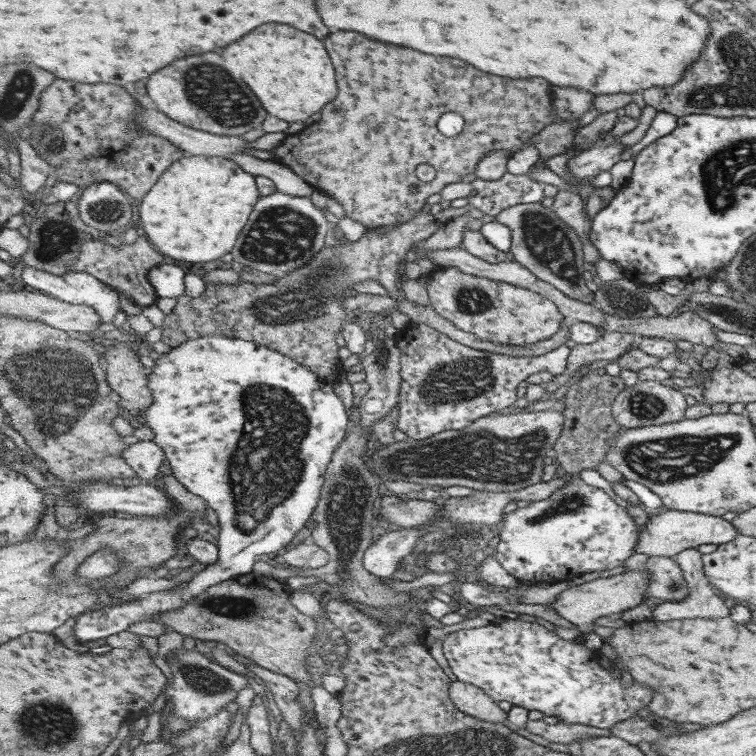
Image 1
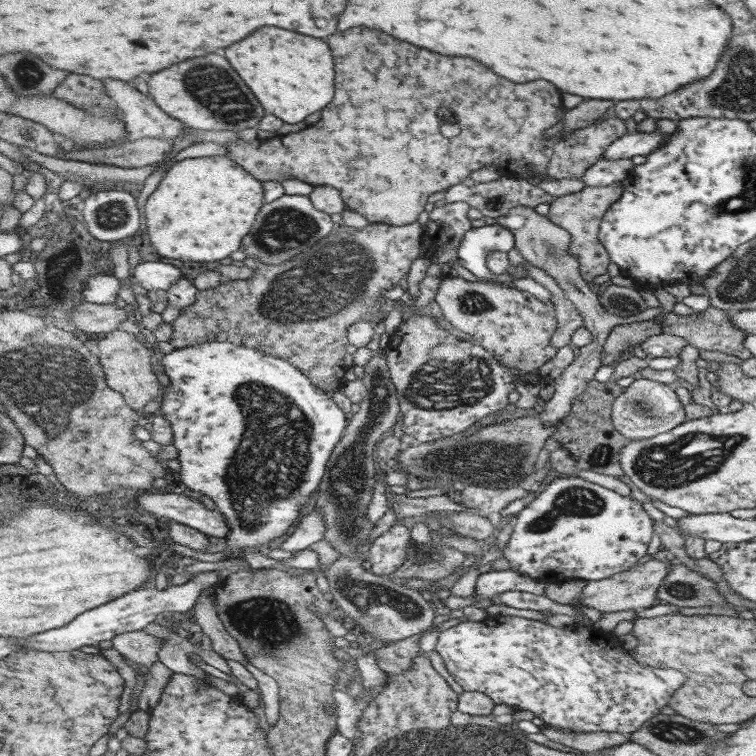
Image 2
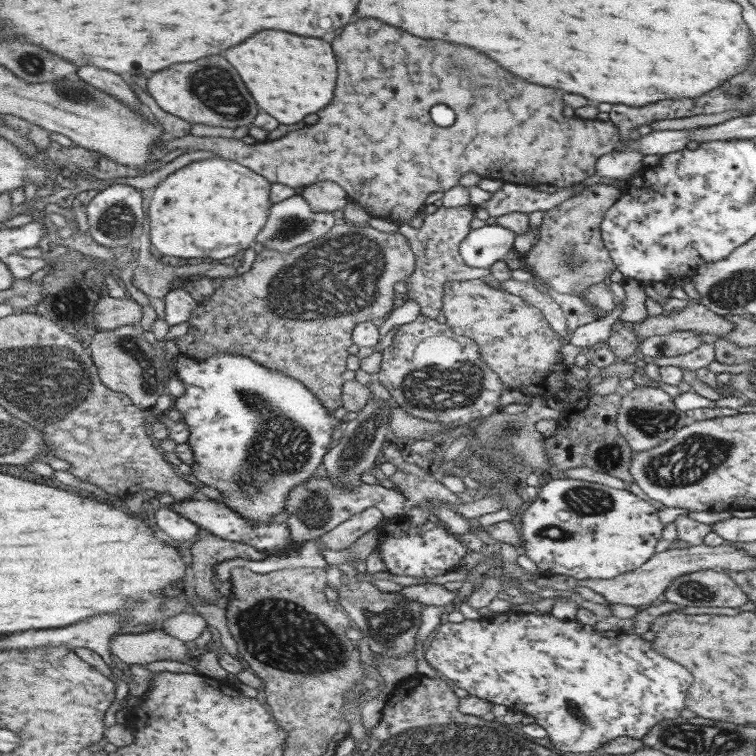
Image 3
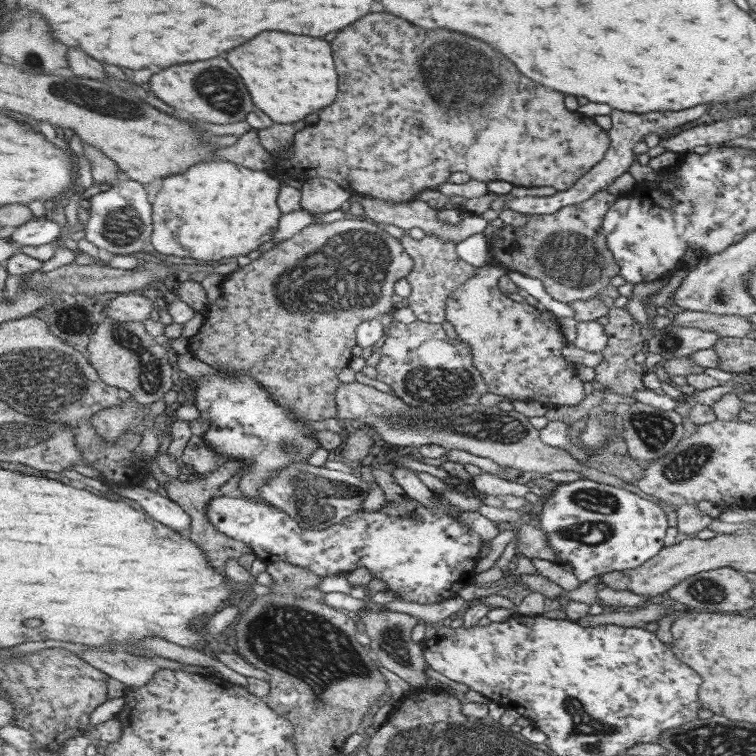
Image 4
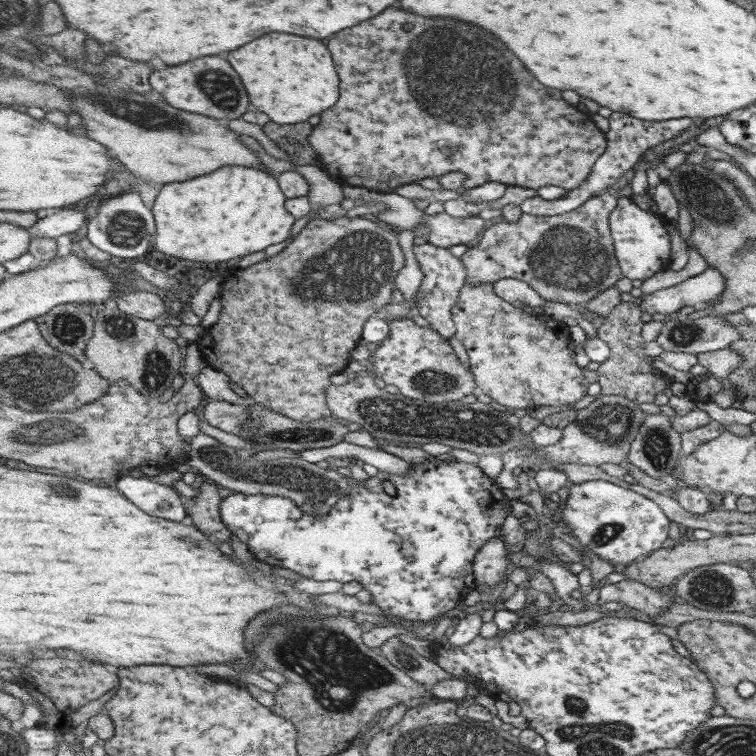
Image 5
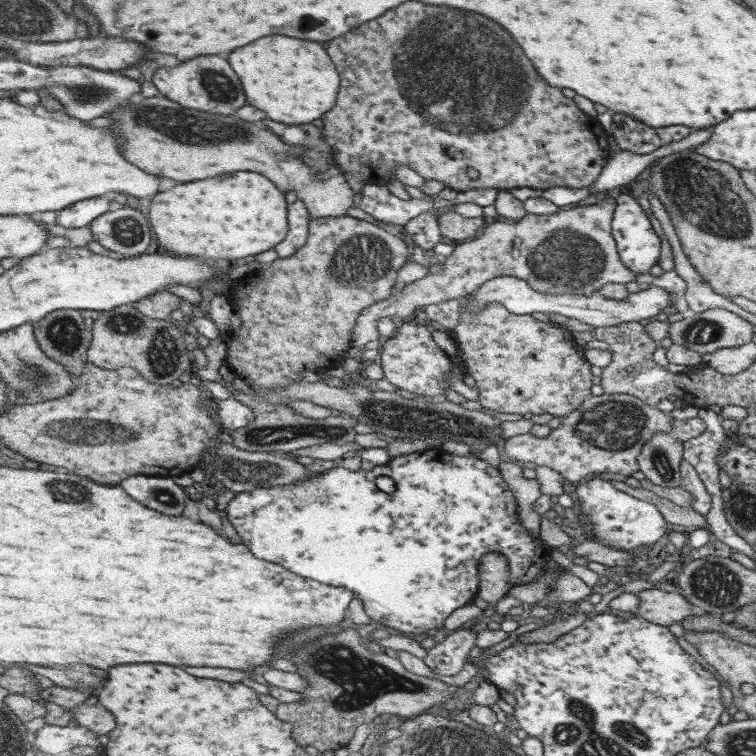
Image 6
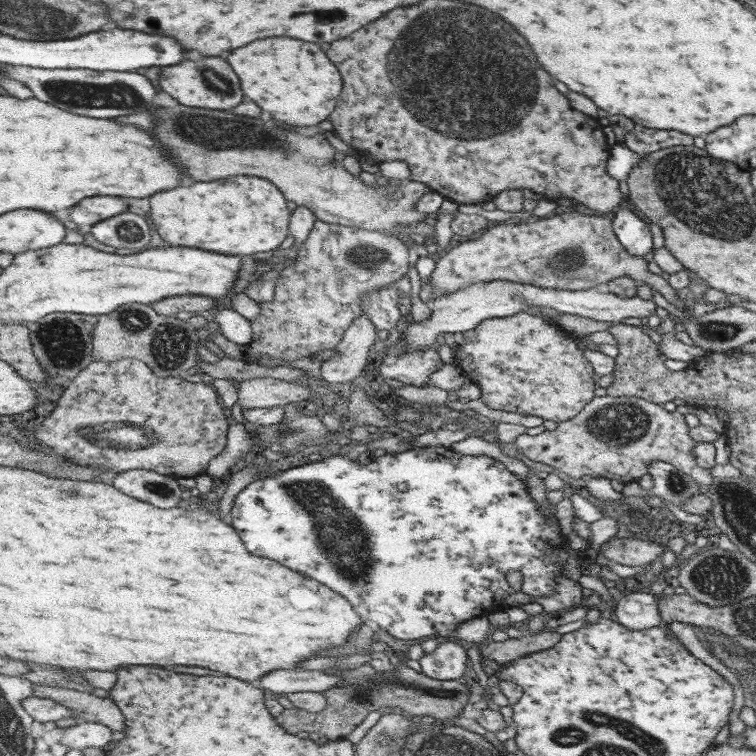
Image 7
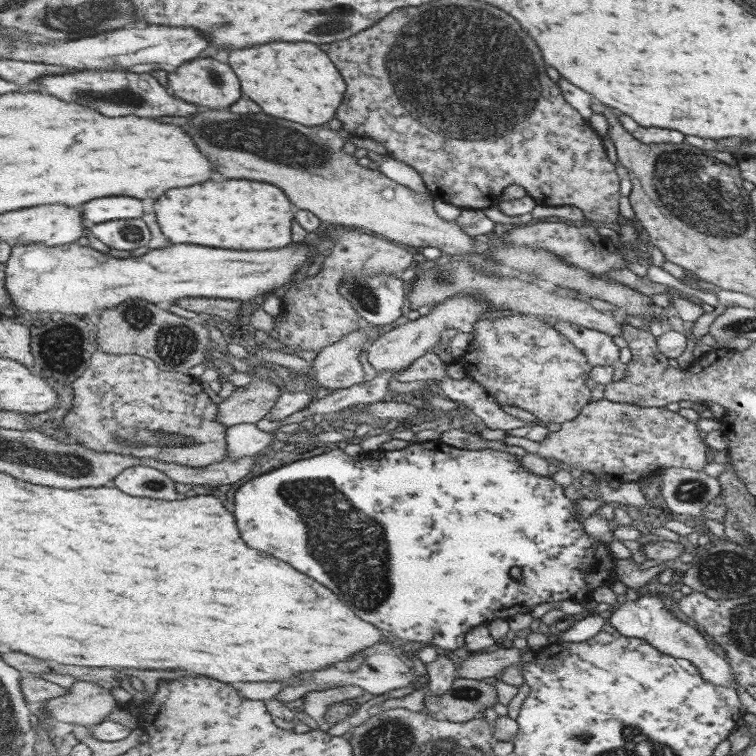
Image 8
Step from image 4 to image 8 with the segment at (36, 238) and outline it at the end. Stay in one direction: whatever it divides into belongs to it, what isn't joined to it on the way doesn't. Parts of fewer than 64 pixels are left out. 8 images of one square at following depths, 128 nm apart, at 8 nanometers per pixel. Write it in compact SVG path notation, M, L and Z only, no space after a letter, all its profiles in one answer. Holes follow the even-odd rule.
M119 196L119 198L99 198L89 202L83 210L83 218L89 225L101 224L111 220L129 220L129 218L143 218L145 204L139 198Z

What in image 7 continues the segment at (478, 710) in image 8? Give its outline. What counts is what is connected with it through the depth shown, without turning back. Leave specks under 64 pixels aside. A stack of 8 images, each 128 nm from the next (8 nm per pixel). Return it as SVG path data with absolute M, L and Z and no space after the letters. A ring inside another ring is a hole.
M394 661L394 663L396 668L383 674L377 673L369 662L351 670L339 668L324 670L323 672L326 674L340 676L342 680L337 688L323 692L329 699L327 708L321 713L312 714L297 707L288 707L281 716L277 717L279 724L291 734L297 734L303 730L307 733L316 732L325 740L347 739L349 732L353 732L373 710L380 713L405 710L416 716L417 719L423 715L433 716L436 719L453 719L455 716L460 717L463 708L471 702L469 698L478 694L475 688L461 679L437 681L424 673L416 672L403 662Z

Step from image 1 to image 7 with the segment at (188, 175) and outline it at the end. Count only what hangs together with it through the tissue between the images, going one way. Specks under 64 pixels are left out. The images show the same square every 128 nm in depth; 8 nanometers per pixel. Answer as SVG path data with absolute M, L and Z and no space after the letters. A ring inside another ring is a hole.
M239 176L239 178L219 180L219 182L197 182L193 186L181 186L177 190L155 194L151 198L151 206L153 206L153 220L161 236L173 246L191 246L191 248L215 250L223 254L247 256L247 254L275 250L289 236L289 220L291 220L292 211L287 206L283 192L265 178Z

